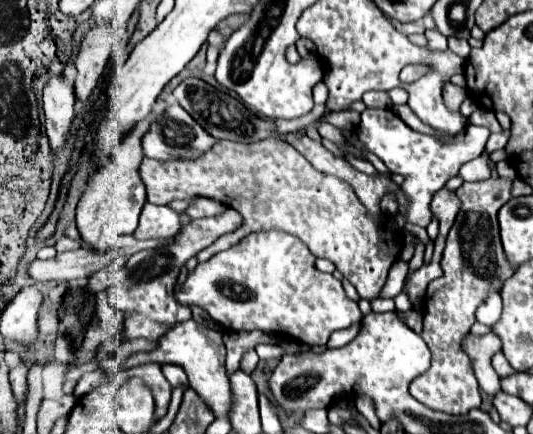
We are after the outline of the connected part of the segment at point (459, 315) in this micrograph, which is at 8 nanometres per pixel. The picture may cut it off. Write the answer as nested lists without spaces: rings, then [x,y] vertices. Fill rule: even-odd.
[[[497,176],[483,182],[465,182],[455,192],[461,200],[461,210],[447,236],[447,246],[441,258],[443,276],[429,284],[423,302],[425,312],[421,338],[433,354],[433,362],[431,368],[417,376],[409,386],[411,396],[431,410],[461,416],[481,404],[481,388],[473,376],[469,356],[465,356],[461,348],[461,340],[465,340],[475,324],[475,312],[481,302],[491,292],[501,292],[501,284],[505,284],[505,280],[515,272],[503,252],[497,224],[499,208],[511,198],[509,190],[511,180]]]

